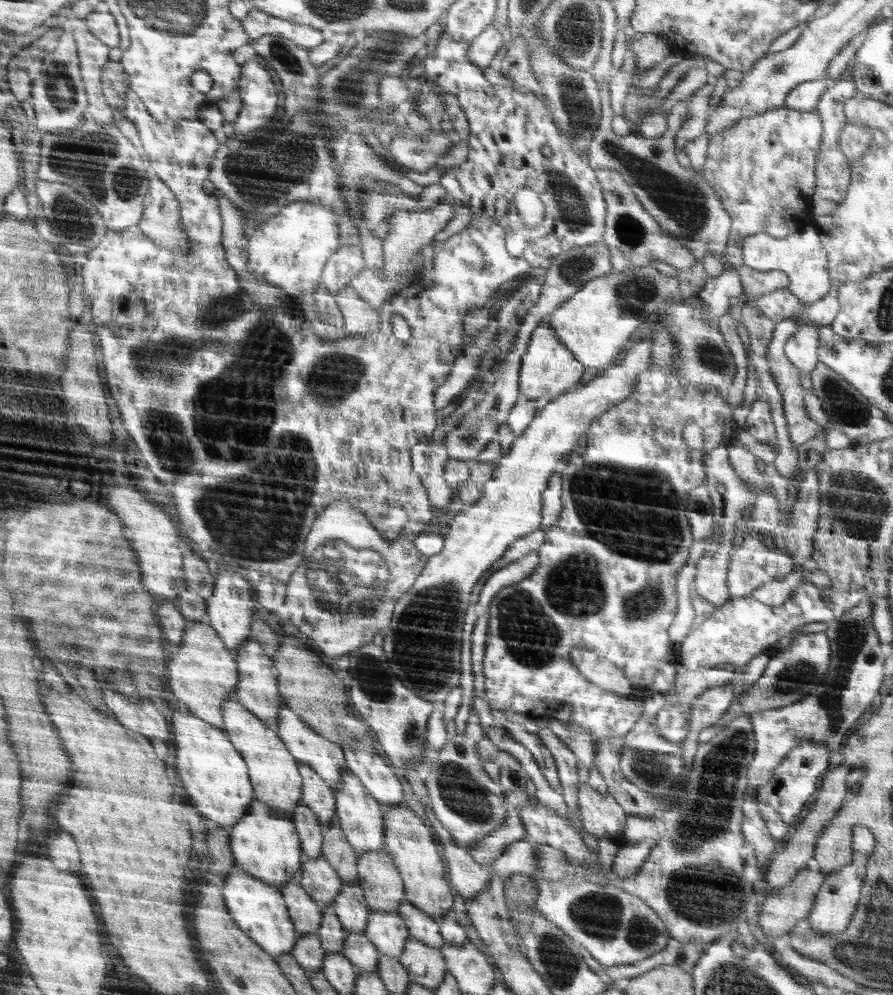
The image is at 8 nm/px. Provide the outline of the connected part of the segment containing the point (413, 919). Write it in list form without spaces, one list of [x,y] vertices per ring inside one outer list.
[[[405,899],[397,912],[404,919],[407,929],[410,931],[410,938],[418,939],[430,948],[438,950],[445,943],[439,923],[426,912],[414,908],[414,905]]]

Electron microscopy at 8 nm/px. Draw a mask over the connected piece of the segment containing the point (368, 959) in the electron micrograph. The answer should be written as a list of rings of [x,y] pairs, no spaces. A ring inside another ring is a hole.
[[[347,933],[341,953],[357,972],[368,971],[377,974],[380,952],[366,935]]]

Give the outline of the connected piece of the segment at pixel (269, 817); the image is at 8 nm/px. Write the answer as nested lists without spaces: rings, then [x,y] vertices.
[[[254,800],[250,809],[231,829],[232,849],[236,854],[238,868],[254,875],[257,879],[270,883],[282,892],[281,886],[290,879],[298,879],[300,866],[305,859],[295,823],[282,811],[277,811],[266,803]]]

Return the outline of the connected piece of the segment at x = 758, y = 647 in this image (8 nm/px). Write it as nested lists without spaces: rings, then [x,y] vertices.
[[[805,578],[791,597],[777,608],[761,603],[751,595],[728,599],[722,606],[714,606],[710,618],[691,629],[681,643],[681,662],[690,670],[704,670],[706,666],[716,664],[732,664],[743,668],[761,652],[771,653],[773,644],[791,634],[793,629],[835,619],[835,610],[822,601],[830,596],[831,588],[820,590]]]

